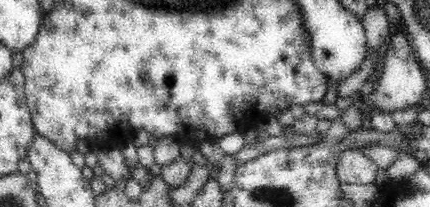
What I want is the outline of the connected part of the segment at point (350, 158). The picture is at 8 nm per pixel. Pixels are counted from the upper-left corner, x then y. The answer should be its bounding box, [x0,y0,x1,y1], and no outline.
[337,149,378,184]

